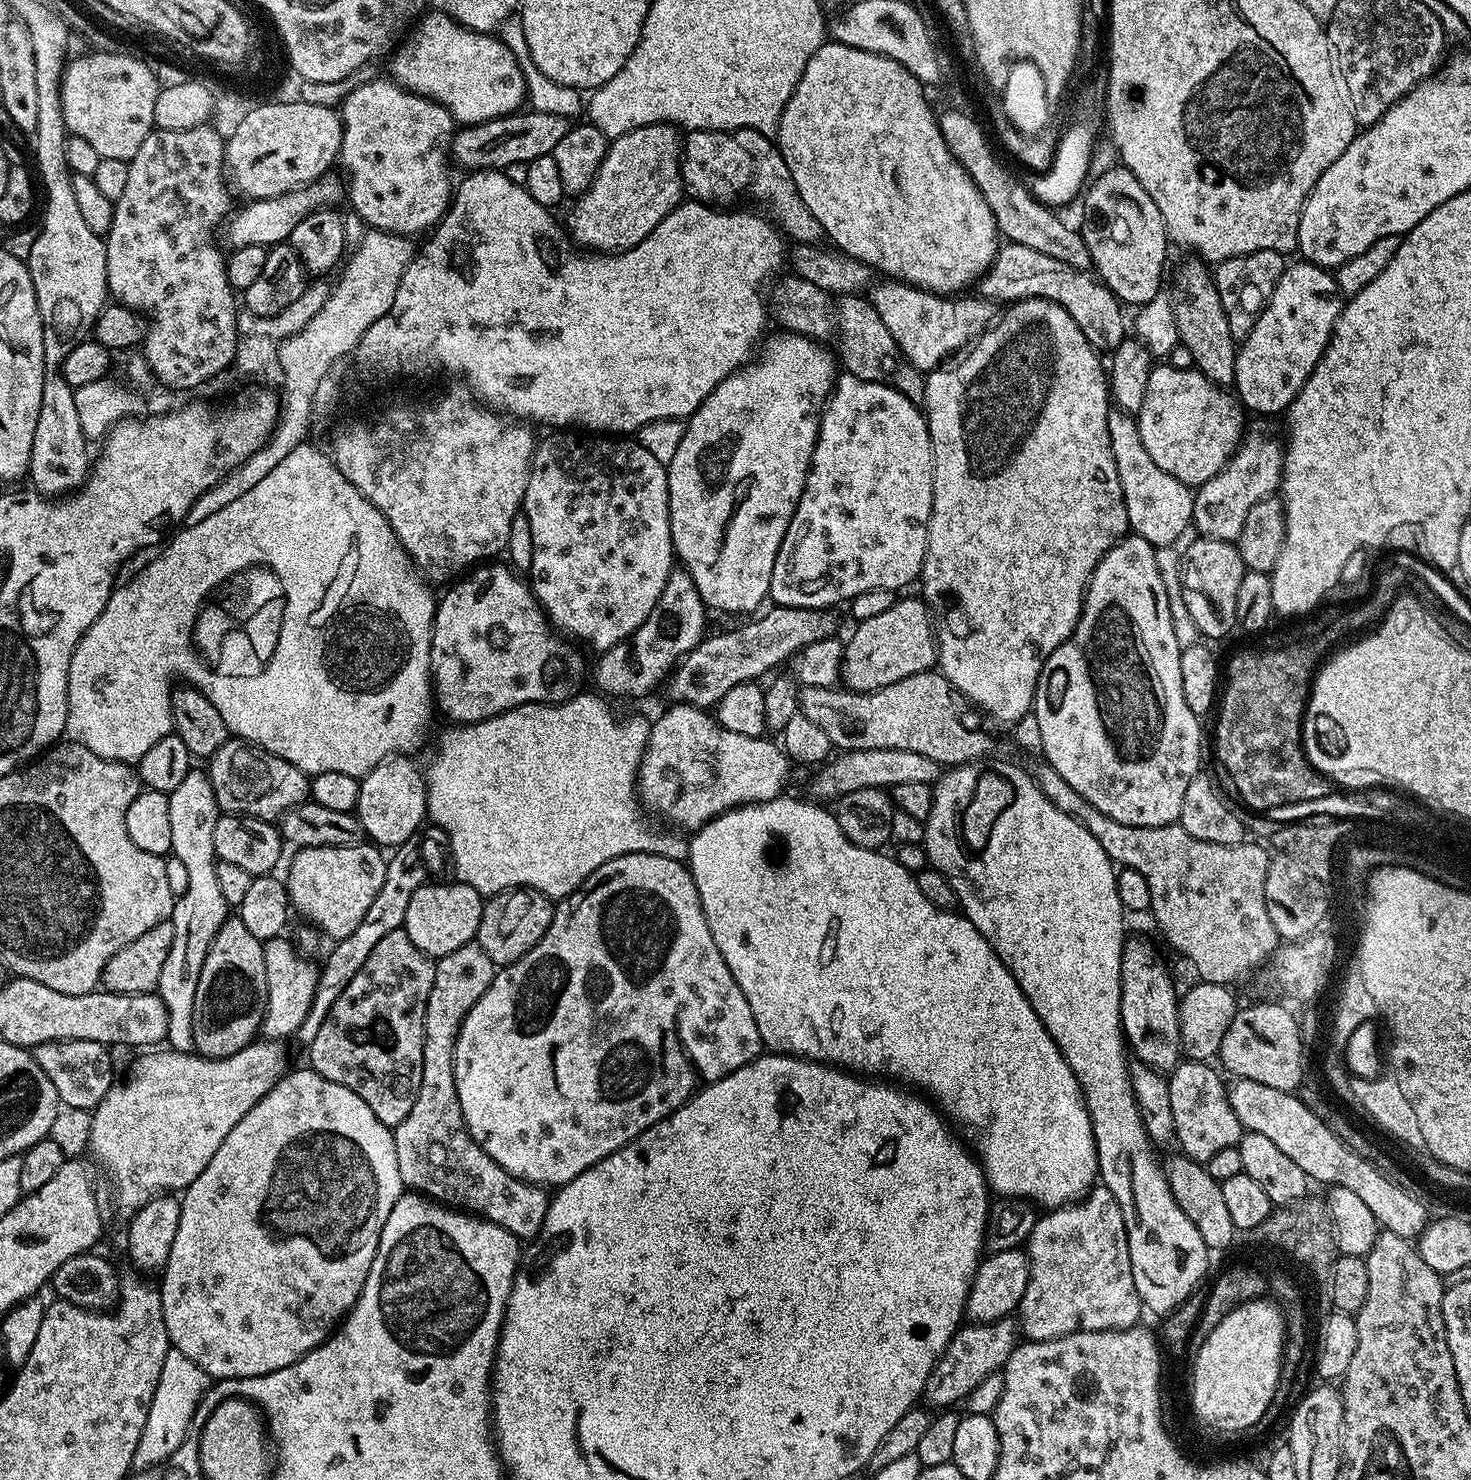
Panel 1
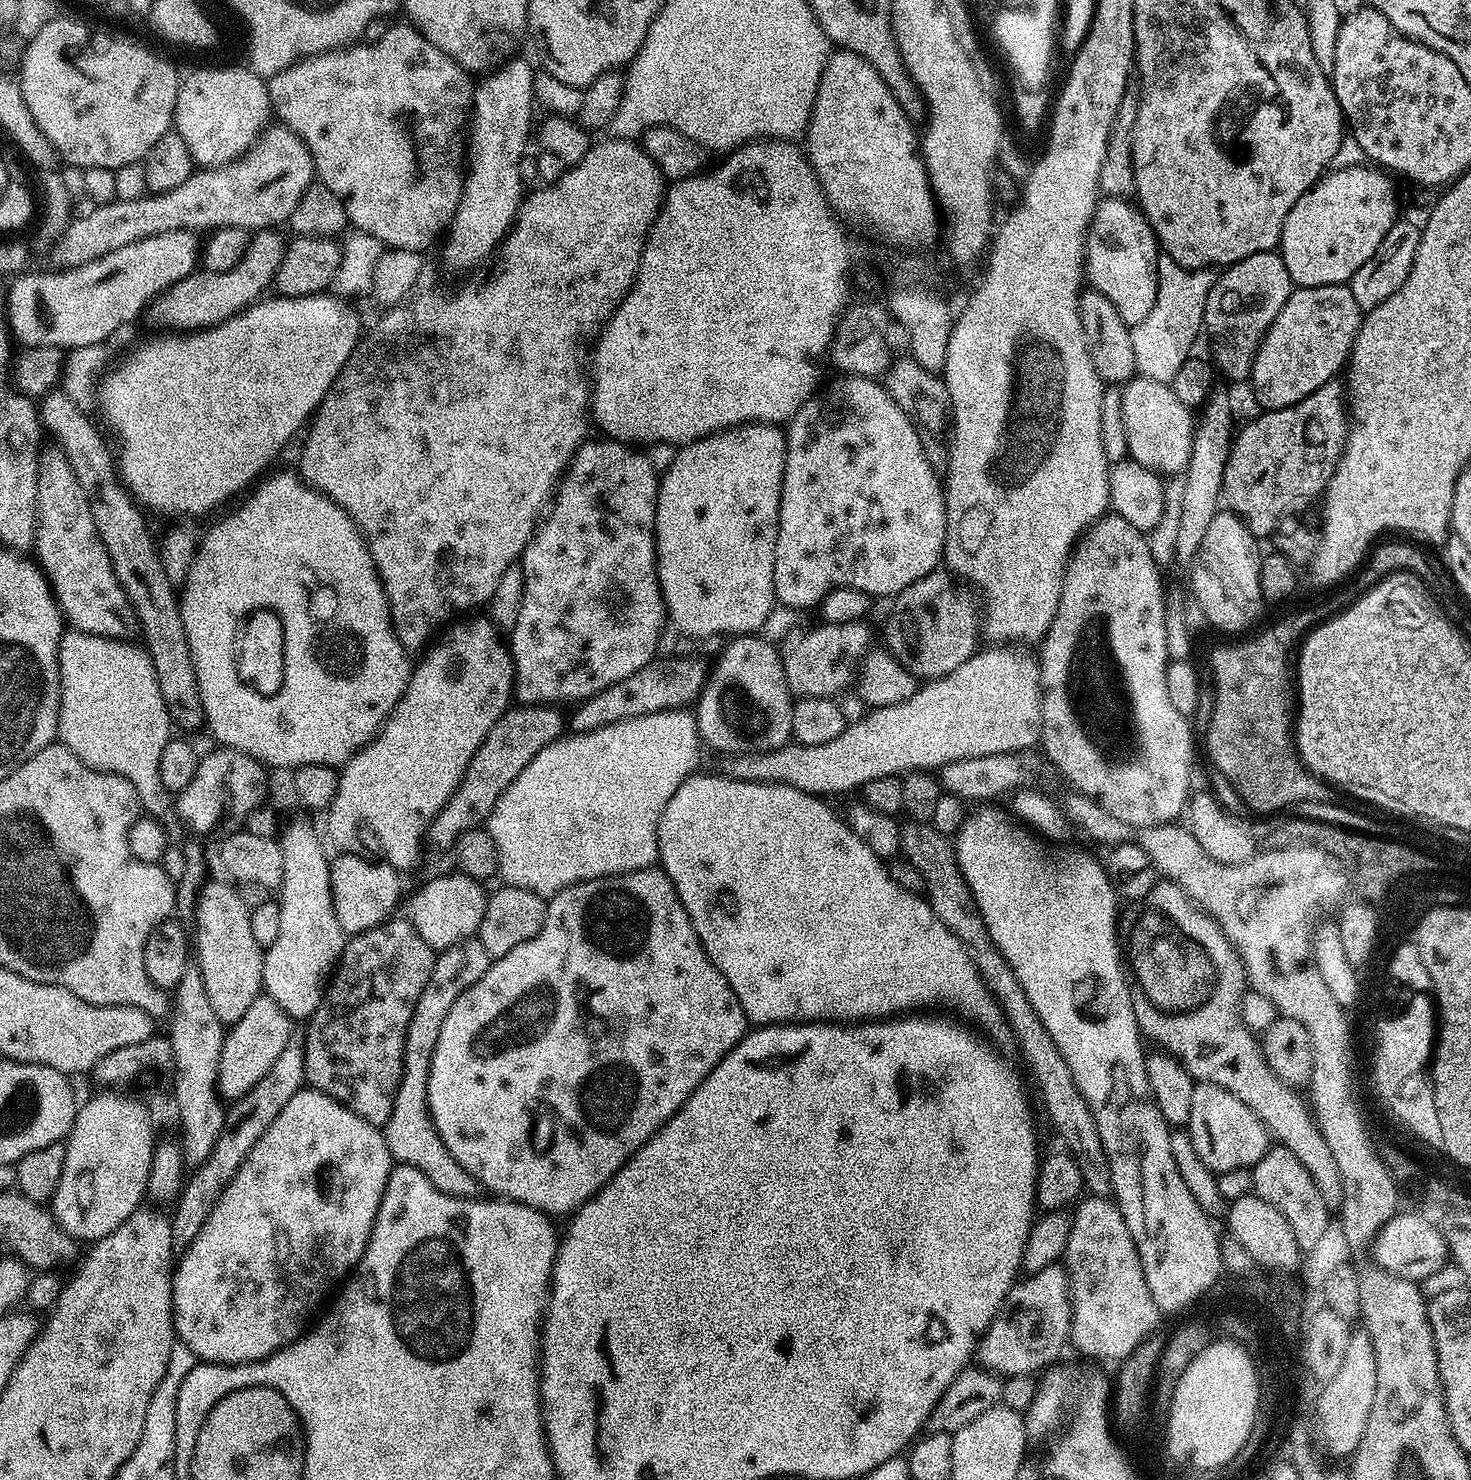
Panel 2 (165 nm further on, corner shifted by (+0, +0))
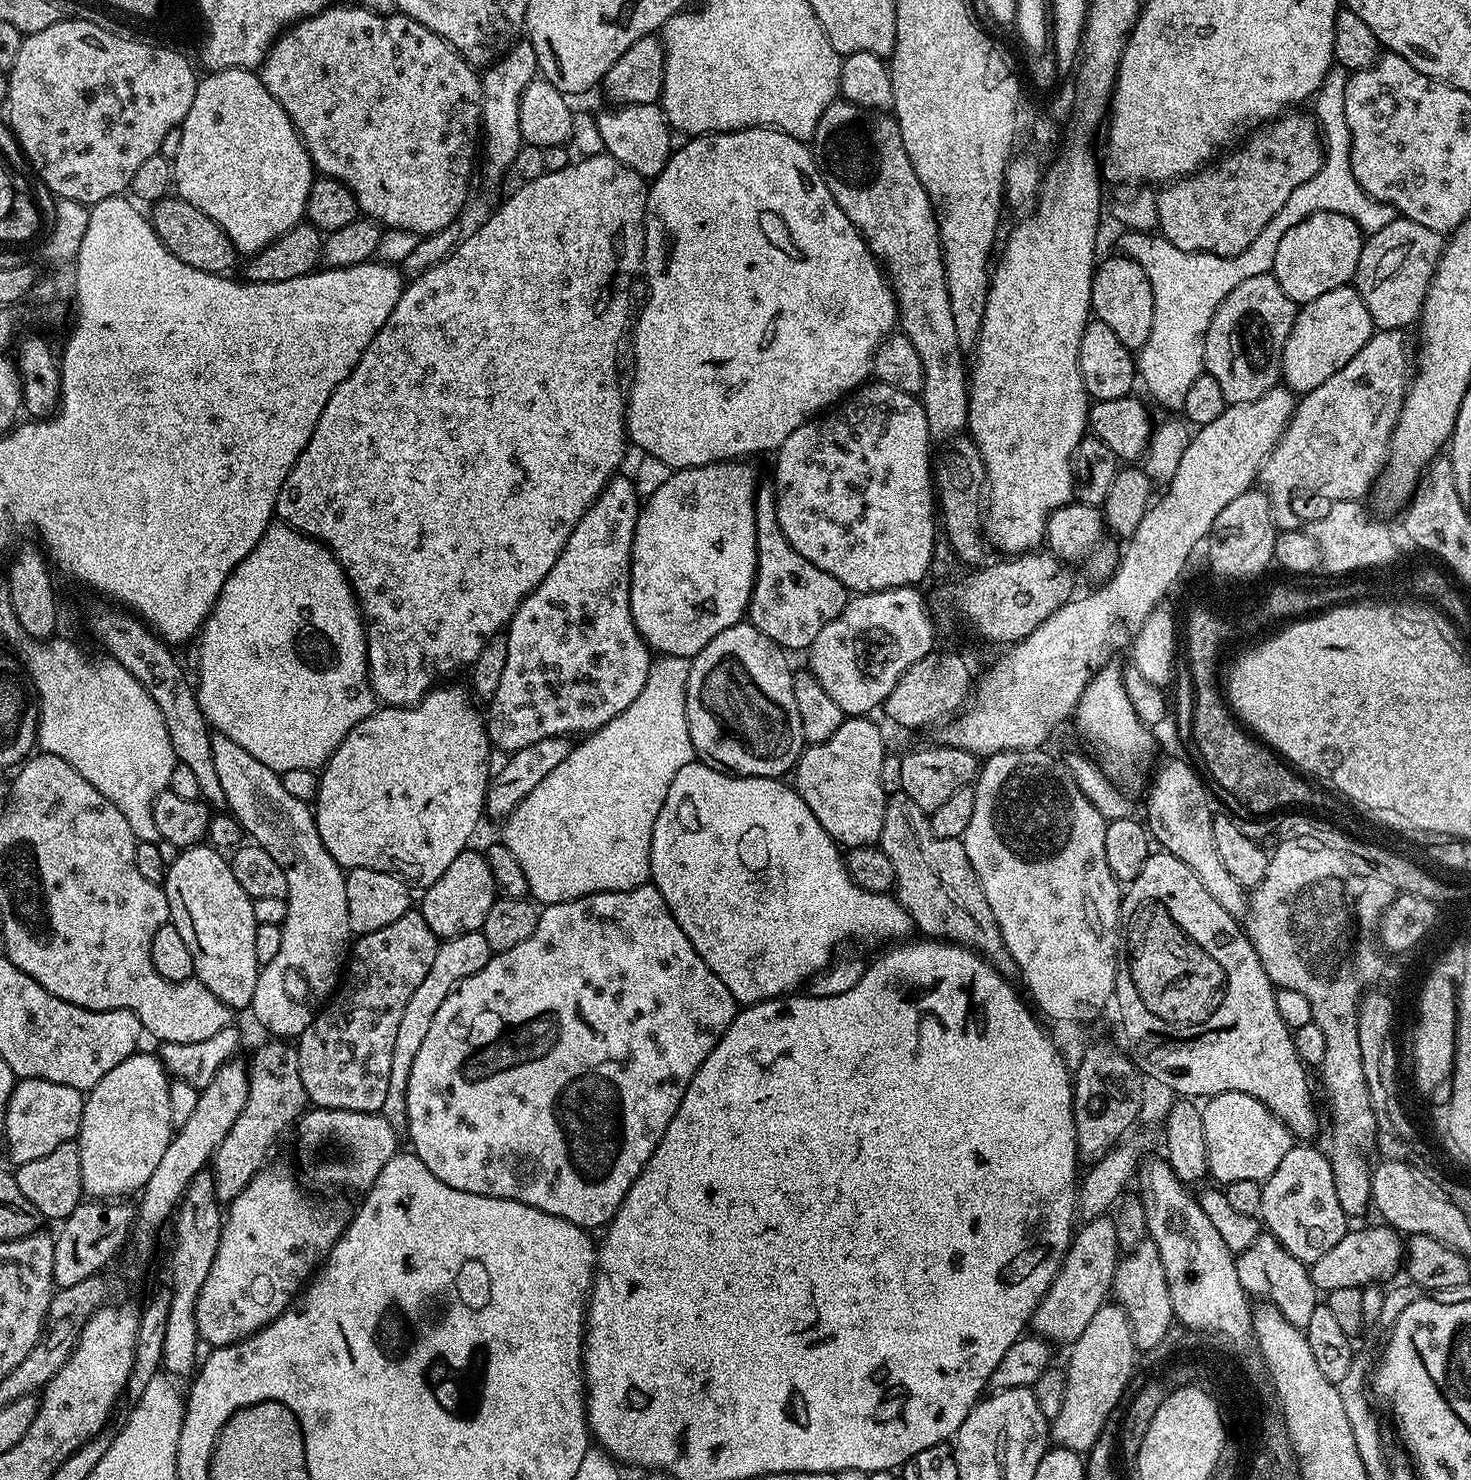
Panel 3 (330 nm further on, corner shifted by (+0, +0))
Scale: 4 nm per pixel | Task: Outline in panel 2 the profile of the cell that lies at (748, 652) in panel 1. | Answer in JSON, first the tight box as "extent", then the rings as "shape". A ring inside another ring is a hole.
{"extent":[566,656,709,733],"shape":[[[672,656],[669,660],[653,658],[642,670],[634,670],[630,678],[622,678],[614,686],[606,686],[598,694],[577,703],[576,708],[567,717],[566,724],[573,733],[593,732],[602,726],[610,726],[619,720],[642,718],[646,714],[665,712],[667,708],[687,709],[700,699],[700,692],[708,678],[709,665],[700,660],[691,660],[688,656]]]}

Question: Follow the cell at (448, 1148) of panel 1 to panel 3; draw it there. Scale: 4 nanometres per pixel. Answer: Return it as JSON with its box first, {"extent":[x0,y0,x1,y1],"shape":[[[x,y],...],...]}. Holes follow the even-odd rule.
{"extent":[382,931,493,1130],"shape":[[[483,931],[467,932],[441,939],[436,945],[434,963],[422,978],[418,990],[410,994],[410,1002],[406,1002],[406,1010],[402,1010],[402,1022],[398,1022],[398,1035],[394,1038],[394,1059],[390,1066],[390,1086],[386,1086],[386,1102],[382,1109],[384,1115],[397,1130],[408,1127],[408,1115],[406,1114],[406,1086],[410,1078],[410,1066],[414,1066],[414,1057],[418,1055],[418,1049],[422,1047],[427,1032],[434,1022],[434,1014],[438,1014],[442,1002],[455,988],[466,978],[478,974],[486,962],[493,958],[493,950],[490,942],[486,942]]]}

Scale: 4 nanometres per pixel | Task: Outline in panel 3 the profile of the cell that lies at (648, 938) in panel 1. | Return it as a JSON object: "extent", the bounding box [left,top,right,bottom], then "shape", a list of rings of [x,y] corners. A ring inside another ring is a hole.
{"extent":[406,882,738,1230],"shape":[[[645,882],[638,885],[637,888],[631,888],[625,892],[595,892],[570,902],[549,904],[541,907],[539,914],[534,934],[530,934],[530,938],[526,938],[526,942],[518,942],[518,946],[510,946],[510,950],[495,953],[492,960],[486,962],[486,966],[482,966],[482,970],[478,970],[478,974],[461,982],[448,995],[446,1002],[442,1002],[438,1014],[434,1014],[434,1022],[430,1026],[430,1031],[427,1032],[422,1047],[418,1049],[418,1055],[414,1057],[414,1066],[410,1066],[410,1078],[406,1086],[406,1114],[408,1115],[406,1135],[412,1139],[411,1151],[415,1152],[418,1159],[424,1163],[426,1170],[430,1170],[430,1174],[434,1174],[434,1178],[446,1182],[446,1186],[450,1186],[454,1190],[462,1190],[479,1196],[497,1196],[500,1200],[517,1200],[520,1204],[537,1208],[546,1214],[554,1214],[558,1218],[570,1221],[571,1224],[577,1224],[582,1229],[593,1230],[592,1228],[600,1227],[603,1229],[616,1215],[630,1190],[630,1186],[636,1181],[638,1174],[654,1154],[662,1134],[666,1134],[666,1126],[670,1126],[670,1118],[674,1118],[674,1114],[686,1094],[688,1083],[694,1078],[694,1074],[702,1066],[702,1062],[706,1062],[710,1050],[714,1050],[714,1046],[730,1026],[730,1022],[738,1011],[738,1005],[730,994],[730,990],[726,990],[726,986],[722,986],[718,974],[714,974],[714,970],[710,970],[710,966],[706,966],[706,962],[702,962],[702,958],[694,950],[690,938],[686,938],[686,934],[682,934],[682,926],[678,926],[678,922],[672,917],[672,912],[666,906],[662,894],[651,882]]]}

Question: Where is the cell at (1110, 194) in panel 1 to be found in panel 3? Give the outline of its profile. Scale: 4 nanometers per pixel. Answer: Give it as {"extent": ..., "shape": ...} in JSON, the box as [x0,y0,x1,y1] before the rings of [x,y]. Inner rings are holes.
{"extent":[1092,254,1154,350],"shape":[[[1115,254],[1109,260],[1101,259],[1092,274],[1092,306],[1095,319],[1101,320],[1129,350],[1146,346],[1150,328],[1154,326],[1154,294],[1146,278],[1146,270],[1133,264],[1123,255]]]}

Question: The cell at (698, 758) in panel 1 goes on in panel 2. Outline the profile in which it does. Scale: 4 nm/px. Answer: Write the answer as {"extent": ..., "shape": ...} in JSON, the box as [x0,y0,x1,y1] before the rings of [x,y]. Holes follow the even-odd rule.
{"extent":[726,646,1044,798],"shape":[[[988,646],[985,650],[978,650],[966,662],[962,662],[962,666],[957,666],[954,670],[950,670],[950,674],[946,674],[937,680],[930,680],[921,683],[914,694],[910,694],[910,698],[906,698],[906,702],[898,702],[894,706],[886,706],[885,708],[874,708],[865,711],[865,716],[861,720],[849,723],[842,730],[842,734],[838,734],[838,738],[833,738],[831,742],[822,742],[822,746],[806,746],[805,744],[797,744],[789,742],[784,747],[774,750],[773,752],[746,752],[742,756],[728,756],[726,762],[730,769],[730,775],[733,780],[763,780],[765,784],[789,784],[798,790],[808,792],[812,796],[821,798],[832,798],[828,796],[836,796],[839,792],[852,792],[863,789],[870,782],[874,782],[878,778],[886,778],[887,776],[897,776],[907,774],[909,772],[923,772],[925,770],[939,770],[944,764],[956,762],[958,759],[978,758],[979,756],[1002,754],[1003,752],[1023,752],[1032,750],[1041,743],[1042,733],[1044,731],[1044,723],[1042,722],[1042,689],[1040,687],[1040,666],[1035,655],[1032,656],[1028,652],[1015,652],[1012,646]]]}

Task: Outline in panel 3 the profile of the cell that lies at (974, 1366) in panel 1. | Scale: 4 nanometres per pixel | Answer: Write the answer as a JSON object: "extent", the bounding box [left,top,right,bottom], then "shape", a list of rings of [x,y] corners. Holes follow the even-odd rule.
{"extent":[1030,1214,1122,1346],"shape":[[[1105,1214],[1087,1221],[1083,1227],[1084,1229],[1081,1232],[1079,1229],[1075,1233],[1072,1244],[1064,1256],[1064,1264],[1060,1267],[1060,1272],[1048,1288],[1047,1294],[1040,1299],[1040,1304],[1036,1307],[1036,1313],[1033,1314],[1030,1321],[1031,1327],[1041,1337],[1051,1338],[1057,1345],[1060,1343],[1068,1346],[1076,1341],[1083,1330],[1086,1329],[1086,1324],[1090,1322],[1090,1318],[1109,1299],[1110,1293],[1113,1291],[1112,1279],[1116,1273],[1117,1263],[1122,1256],[1121,1248],[1116,1239],[1116,1223],[1109,1215]]]}

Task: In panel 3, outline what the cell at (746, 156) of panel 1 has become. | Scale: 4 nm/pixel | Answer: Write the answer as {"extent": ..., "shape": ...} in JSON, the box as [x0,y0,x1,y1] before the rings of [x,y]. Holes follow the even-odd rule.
{"extent":[595,103,674,177],"shape":[[[659,103],[626,104],[615,110],[617,112],[604,112],[595,117],[597,130],[604,143],[604,152],[633,168],[639,176],[656,177],[674,151],[673,133],[670,131],[668,119],[664,117],[663,108]]]}

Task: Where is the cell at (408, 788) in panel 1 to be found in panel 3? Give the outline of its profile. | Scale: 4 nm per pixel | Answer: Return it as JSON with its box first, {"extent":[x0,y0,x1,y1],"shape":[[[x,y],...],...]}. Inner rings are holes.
{"extent":[314,686,490,890],"shape":[[[437,686],[431,692],[421,698],[420,703],[412,705],[410,708],[390,708],[381,707],[367,716],[334,750],[334,754],[328,759],[328,763],[323,765],[318,776],[316,785],[316,798],[314,801],[314,815],[316,818],[316,829],[326,846],[326,850],[336,859],[336,863],[345,870],[354,868],[369,868],[370,870],[382,870],[391,872],[394,876],[399,876],[405,881],[417,884],[420,890],[429,888],[442,874],[446,874],[446,866],[458,858],[460,852],[469,847],[468,839],[476,832],[476,827],[480,824],[480,816],[485,815],[484,799],[488,793],[488,782],[490,771],[488,772],[488,752],[490,745],[488,742],[488,730],[482,723],[482,716],[470,710],[468,706],[469,693],[463,692],[460,688],[444,688]]]}

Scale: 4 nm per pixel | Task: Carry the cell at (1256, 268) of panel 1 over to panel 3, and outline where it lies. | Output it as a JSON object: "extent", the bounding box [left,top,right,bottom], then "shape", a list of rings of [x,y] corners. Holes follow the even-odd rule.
{"extent":[1204,274,1297,405],"shape":[[[1269,274],[1258,278],[1248,278],[1242,286],[1236,286],[1218,306],[1214,318],[1204,336],[1204,367],[1207,375],[1222,386],[1225,405],[1254,402],[1262,398],[1271,388],[1281,383],[1280,363],[1284,357],[1286,338],[1290,338],[1290,330],[1296,321],[1297,304],[1278,286],[1276,277]]]}

